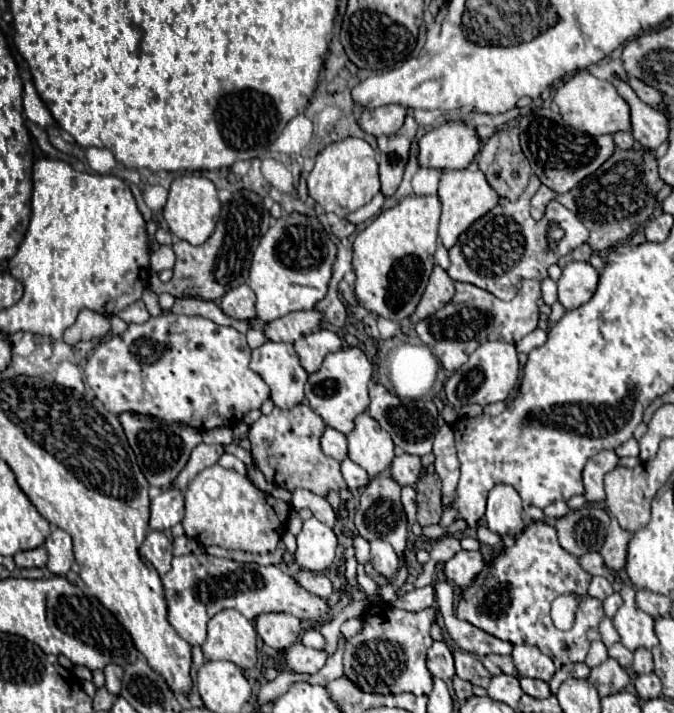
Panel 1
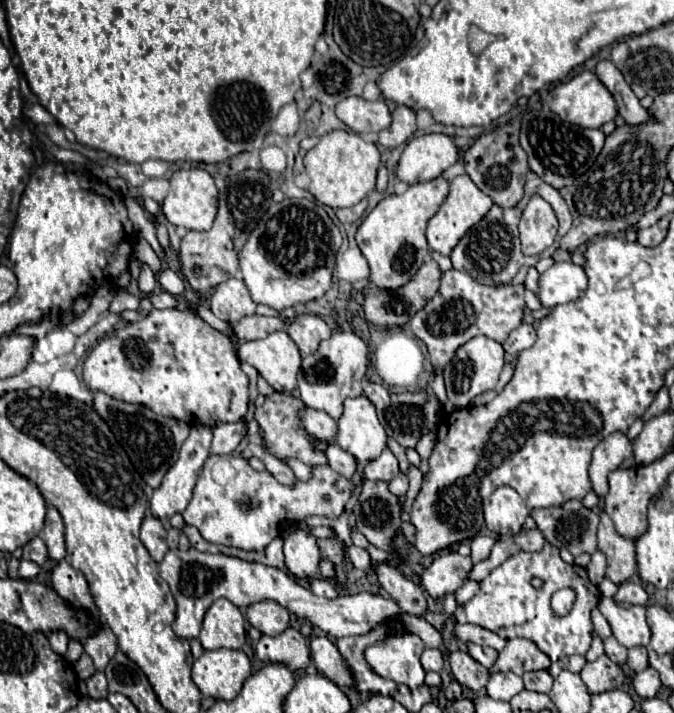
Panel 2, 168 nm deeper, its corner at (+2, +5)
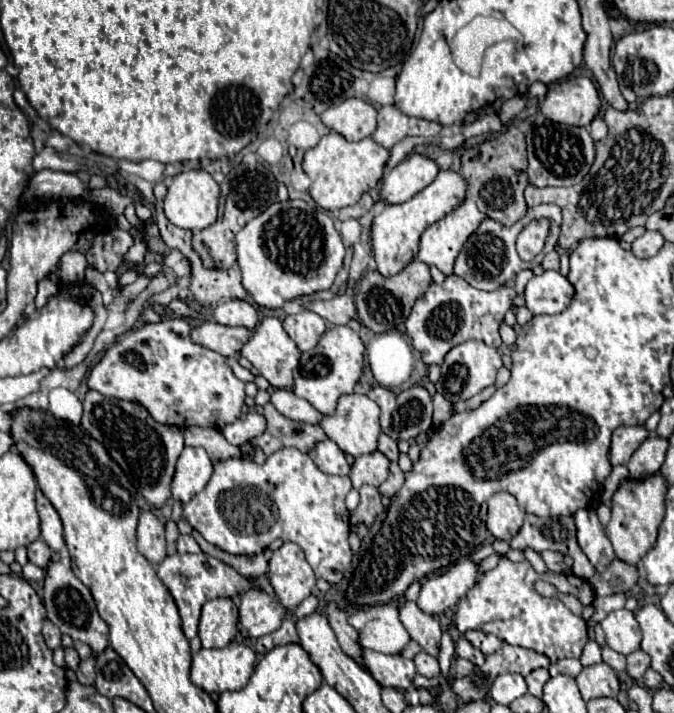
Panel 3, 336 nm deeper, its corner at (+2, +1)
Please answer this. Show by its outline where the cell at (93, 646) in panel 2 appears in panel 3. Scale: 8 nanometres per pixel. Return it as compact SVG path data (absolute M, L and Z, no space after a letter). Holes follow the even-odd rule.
M67 552L57 554L51 560L51 564L47 566L45 586L43 586L43 604L47 608L47 618L53 624L57 624L63 634L69 634L71 638L77 638L77 640L89 644L93 654L99 654L99 652L103 652L103 648L109 646L109 628L107 628L105 620L101 620L101 616L97 614L89 588L73 574L71 558Z

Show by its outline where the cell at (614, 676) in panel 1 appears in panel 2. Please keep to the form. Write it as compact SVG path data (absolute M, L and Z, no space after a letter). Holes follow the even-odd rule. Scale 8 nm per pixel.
M605 654L595 662L587 662L581 670L581 678L589 690L589 694L601 694L607 690L617 690L623 686L625 674L623 670L611 662Z

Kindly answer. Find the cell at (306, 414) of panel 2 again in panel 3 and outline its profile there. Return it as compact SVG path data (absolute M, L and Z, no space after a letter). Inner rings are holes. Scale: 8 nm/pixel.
M273 390L269 400L279 414L283 414L289 420L303 420L309 424L319 424L321 414L307 404L307 400L295 396L291 390Z

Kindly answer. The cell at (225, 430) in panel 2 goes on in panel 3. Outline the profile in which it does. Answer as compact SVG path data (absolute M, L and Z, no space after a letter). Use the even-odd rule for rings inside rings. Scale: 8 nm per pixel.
M243 412L239 416L239 420L235 420L233 424L227 424L221 434L225 436L227 442L235 444L235 446L241 446L257 436L261 436L265 432L265 416L259 414L259 412Z

